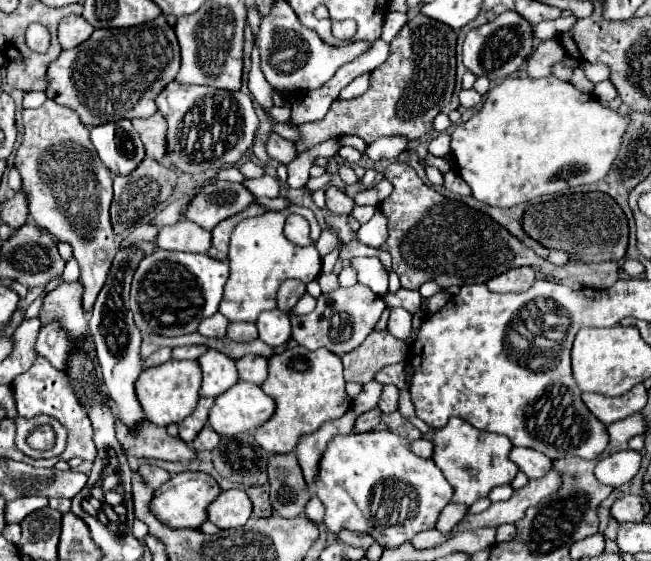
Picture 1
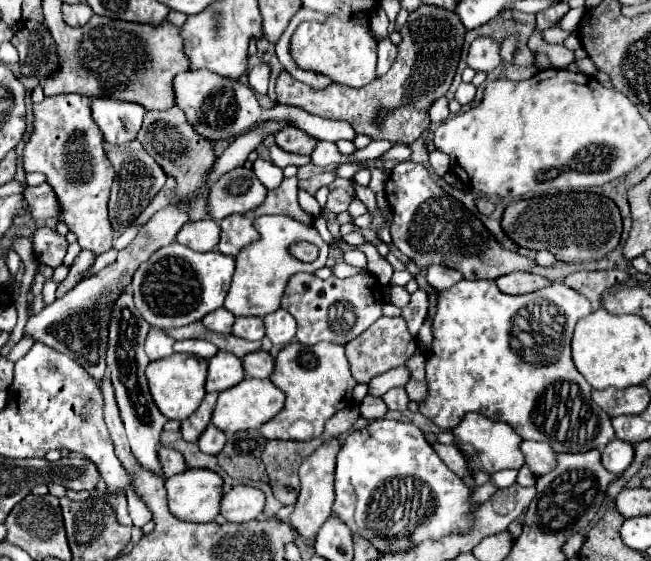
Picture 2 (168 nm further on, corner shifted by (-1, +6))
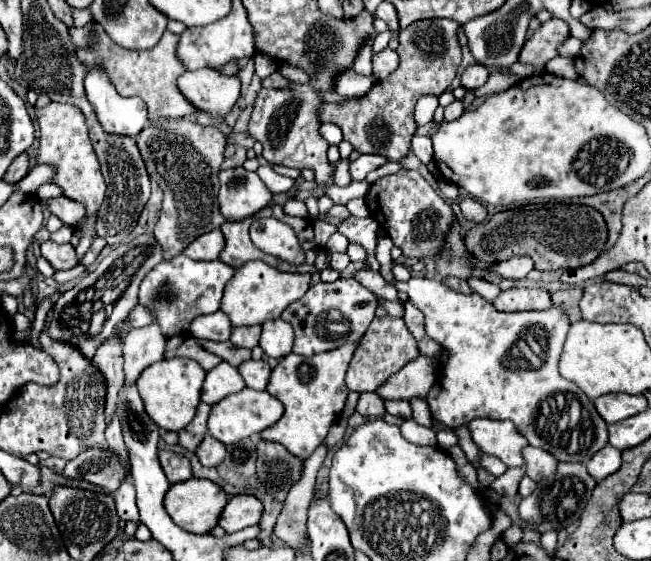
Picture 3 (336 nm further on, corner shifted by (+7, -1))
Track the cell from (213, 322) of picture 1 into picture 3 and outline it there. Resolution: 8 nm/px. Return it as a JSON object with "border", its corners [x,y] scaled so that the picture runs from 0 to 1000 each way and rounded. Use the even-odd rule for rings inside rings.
{"border":[[[333,554],[327,561],[309,561],[309,569],[300,569],[293,576],[290,594],[306,604],[349,608],[355,597],[355,572],[343,554]]]}

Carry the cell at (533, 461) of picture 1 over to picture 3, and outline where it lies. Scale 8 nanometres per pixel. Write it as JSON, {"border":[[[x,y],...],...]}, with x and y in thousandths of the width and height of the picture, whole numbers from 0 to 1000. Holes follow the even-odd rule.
{"border":[[[813,793],[803,800],[803,818],[806,818],[806,847],[813,847],[819,857],[840,854],[849,840],[856,840],[856,825],[859,825],[840,804]]]}

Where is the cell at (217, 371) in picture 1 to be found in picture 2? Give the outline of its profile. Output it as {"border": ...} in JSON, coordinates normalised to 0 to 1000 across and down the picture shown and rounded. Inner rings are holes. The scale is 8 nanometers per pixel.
{"border":[[[336,624],[327,642],[321,642],[321,667],[318,667],[318,699],[343,699],[358,692],[376,674],[376,660],[370,642],[355,631]]]}

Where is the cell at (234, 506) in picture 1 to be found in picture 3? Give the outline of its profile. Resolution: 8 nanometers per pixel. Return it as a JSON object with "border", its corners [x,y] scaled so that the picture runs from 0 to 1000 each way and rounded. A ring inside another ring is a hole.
{"border":[[[379,879],[355,882],[339,922],[336,922],[336,936],[349,950],[361,950],[361,947],[370,947],[382,936],[398,932],[401,914],[404,914],[404,900],[395,886],[379,882]]]}

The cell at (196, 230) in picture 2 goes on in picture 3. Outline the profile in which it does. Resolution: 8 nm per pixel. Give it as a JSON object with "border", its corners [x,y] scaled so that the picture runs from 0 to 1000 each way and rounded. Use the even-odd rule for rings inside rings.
{"border":[[[330,408],[324,415],[303,422],[296,433],[290,433],[281,444],[281,455],[287,455],[290,462],[300,462],[300,465],[327,465],[336,458],[343,437],[346,437],[343,415],[336,408]]]}

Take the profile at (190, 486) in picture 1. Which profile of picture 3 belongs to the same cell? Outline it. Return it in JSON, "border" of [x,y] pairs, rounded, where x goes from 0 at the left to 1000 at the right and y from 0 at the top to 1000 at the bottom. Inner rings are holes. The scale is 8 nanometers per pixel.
{"border":[[[303,850],[266,861],[253,882],[253,907],[260,922],[290,950],[321,950],[333,936],[333,925],[346,897],[349,897],[349,879],[336,865],[330,865],[321,854],[303,854]]]}

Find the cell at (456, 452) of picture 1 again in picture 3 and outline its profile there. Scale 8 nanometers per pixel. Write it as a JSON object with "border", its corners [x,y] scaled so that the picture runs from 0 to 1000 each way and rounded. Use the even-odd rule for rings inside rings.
{"border":[[[727,747],[720,754],[720,772],[745,811],[770,818],[779,832],[803,832],[800,800],[810,793],[810,783],[788,761],[785,750]]]}

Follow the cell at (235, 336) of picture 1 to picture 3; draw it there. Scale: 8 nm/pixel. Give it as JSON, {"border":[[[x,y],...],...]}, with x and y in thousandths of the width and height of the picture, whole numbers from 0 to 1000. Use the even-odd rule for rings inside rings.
{"border":[[[382,579],[382,583],[358,583],[355,590],[355,611],[361,619],[376,619],[376,622],[389,622],[398,611],[398,597],[401,597],[401,579]]]}

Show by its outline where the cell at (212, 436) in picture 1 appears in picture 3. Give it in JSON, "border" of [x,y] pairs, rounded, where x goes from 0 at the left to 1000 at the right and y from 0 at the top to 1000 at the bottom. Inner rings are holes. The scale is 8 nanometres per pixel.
{"border":[[[321,772],[315,775],[315,783],[309,786],[309,793],[303,797],[300,811],[306,815],[309,829],[315,832],[333,832],[343,818],[346,818],[346,793],[333,783],[327,783]]]}

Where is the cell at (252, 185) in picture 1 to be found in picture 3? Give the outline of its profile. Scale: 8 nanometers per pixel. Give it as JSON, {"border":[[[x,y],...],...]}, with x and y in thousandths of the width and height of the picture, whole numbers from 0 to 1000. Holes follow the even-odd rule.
{"border":[[[416,294],[398,298],[398,301],[395,301],[395,312],[401,316],[401,323],[407,326],[407,333],[410,333],[416,344],[438,344],[438,340],[444,340],[444,337],[450,333],[450,319],[422,308]]]}

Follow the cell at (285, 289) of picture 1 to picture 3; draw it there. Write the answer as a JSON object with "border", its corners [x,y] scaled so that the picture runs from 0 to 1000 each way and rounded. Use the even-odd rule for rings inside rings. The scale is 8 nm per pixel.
{"border":[[[524,494],[512,504],[496,504],[496,501],[481,504],[462,533],[447,540],[432,558],[432,569],[447,576],[453,590],[450,629],[481,633],[518,622],[530,611],[548,611],[564,590],[567,576],[576,569],[576,551],[579,551],[579,533],[564,512],[558,512],[545,497]]]}

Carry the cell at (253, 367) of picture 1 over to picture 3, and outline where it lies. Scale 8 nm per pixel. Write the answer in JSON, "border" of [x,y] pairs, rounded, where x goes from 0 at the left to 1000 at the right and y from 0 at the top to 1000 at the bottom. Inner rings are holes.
{"border":[[[382,640],[382,643],[370,647],[364,658],[367,658],[373,679],[379,683],[379,690],[395,693],[395,697],[404,697],[410,690],[410,679],[413,679],[413,668],[416,668],[416,654],[407,643]]]}

